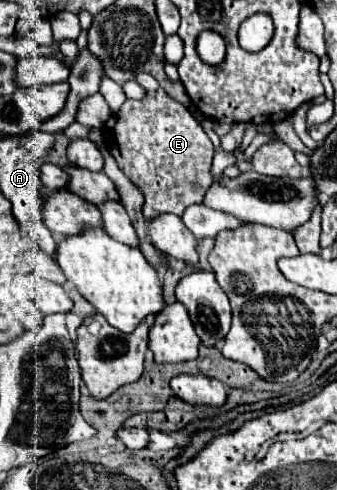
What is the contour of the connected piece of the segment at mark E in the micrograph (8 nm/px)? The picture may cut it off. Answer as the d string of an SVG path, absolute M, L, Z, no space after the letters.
M140 73L140 77L136 77L136 81L148 91L148 97L142 101L126 99L120 113L112 115L112 119L106 125L108 141L110 141L108 149L114 153L122 173L142 191L144 219L152 219L160 213L182 215L186 207L190 207L194 203L202 203L204 189L208 187L208 183L212 183L210 167L212 167L214 145L208 139L208 135L204 133L202 125L192 117L192 113L184 105L180 105L178 101L168 97L168 93L160 87L160 83L152 75Z

